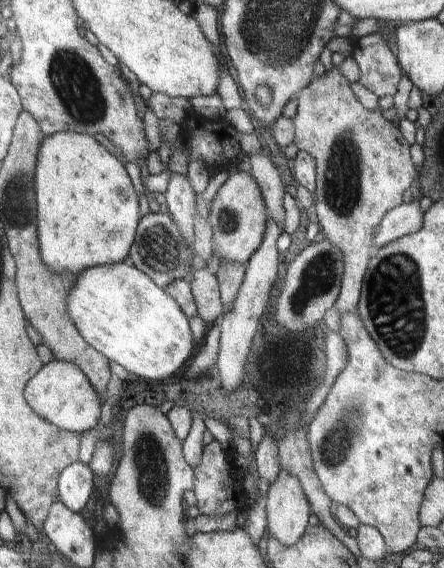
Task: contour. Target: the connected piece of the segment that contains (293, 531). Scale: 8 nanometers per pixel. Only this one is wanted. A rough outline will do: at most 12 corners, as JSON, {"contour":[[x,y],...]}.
{"contour":[[282,468],[266,502],[267,531],[293,546],[308,529],[311,501]]}

